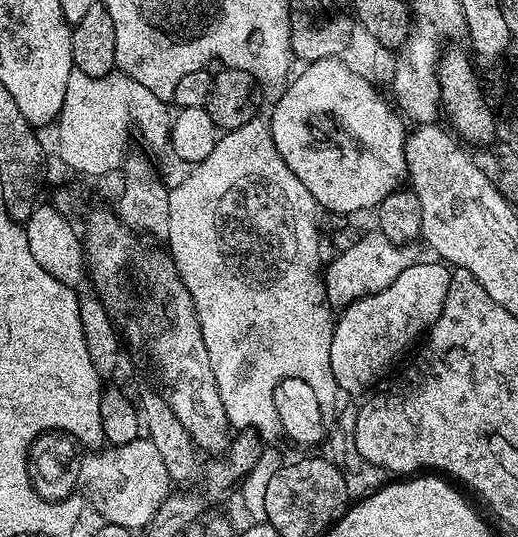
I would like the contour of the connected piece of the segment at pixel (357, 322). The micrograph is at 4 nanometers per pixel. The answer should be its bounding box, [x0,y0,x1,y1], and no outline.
[330,261,453,396]

